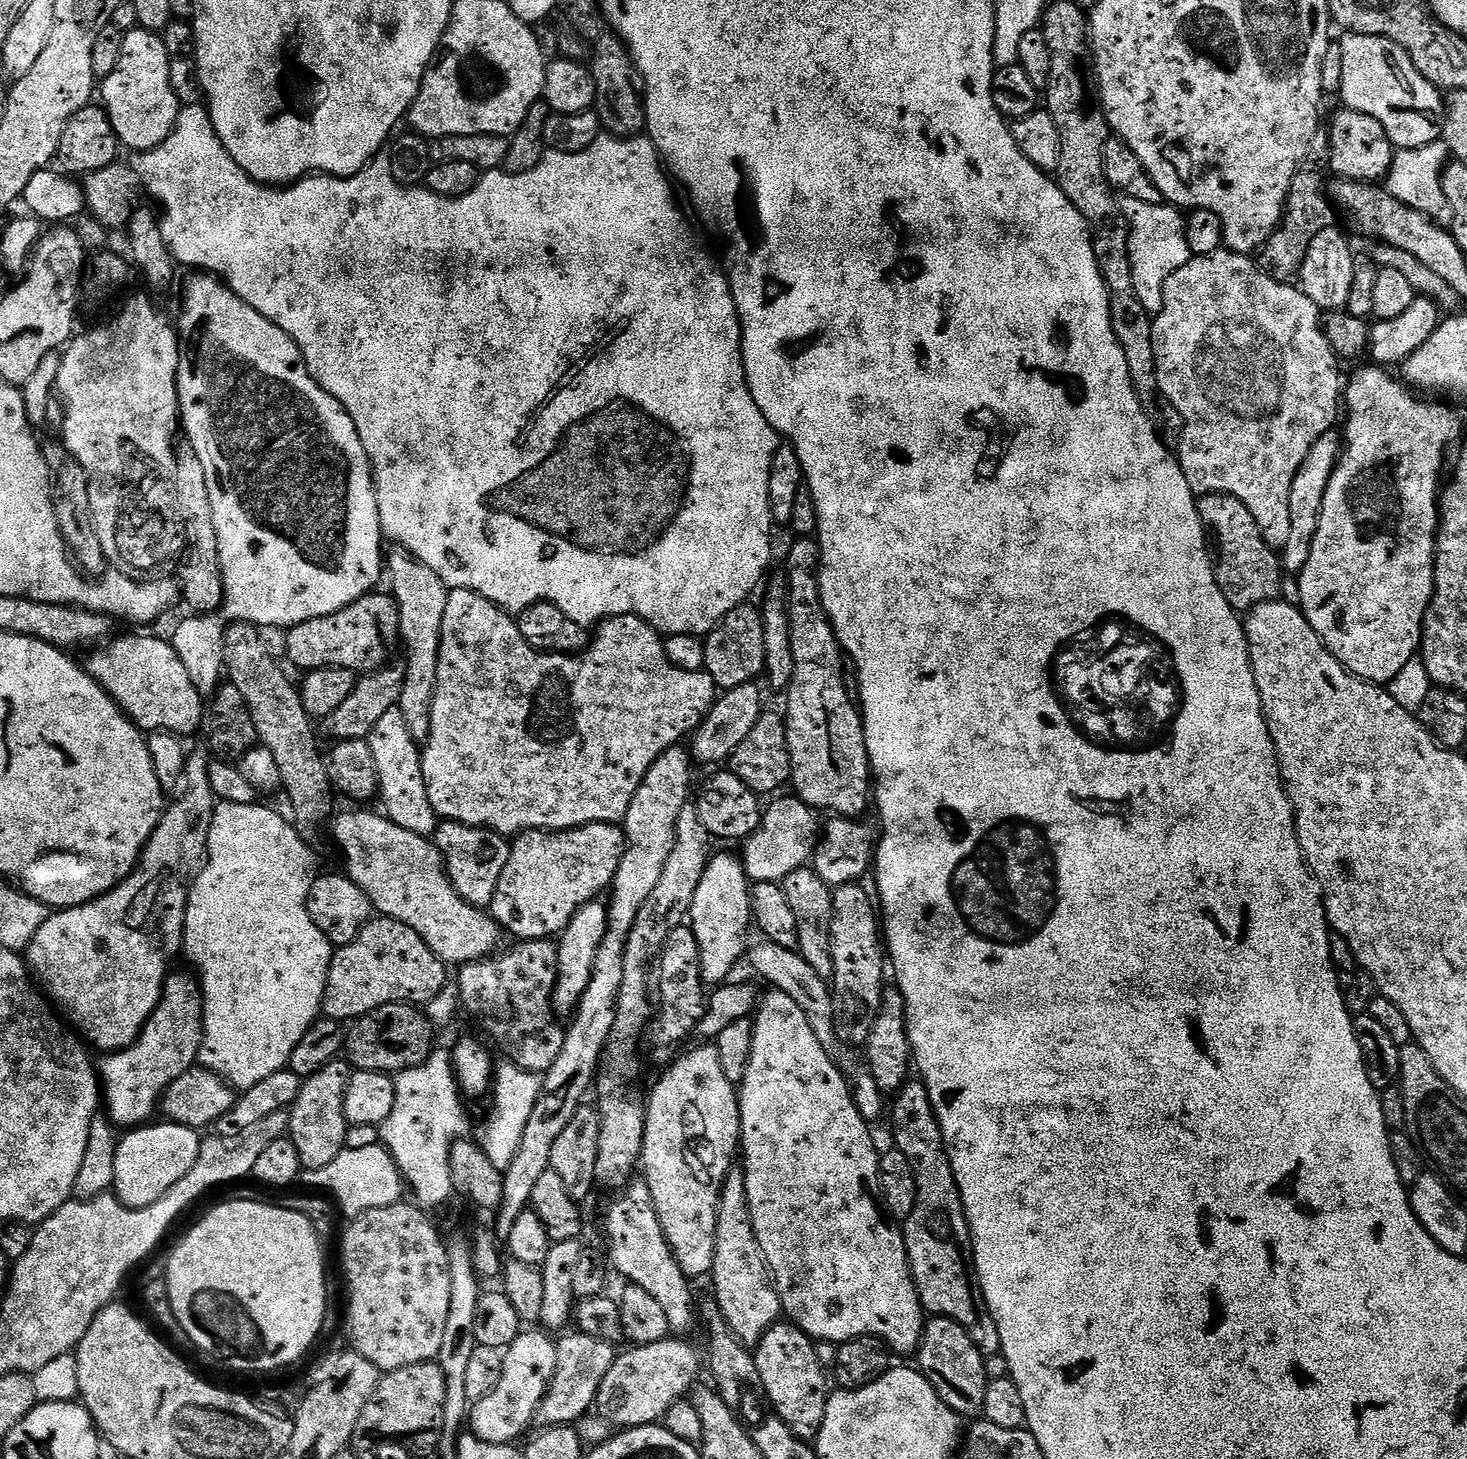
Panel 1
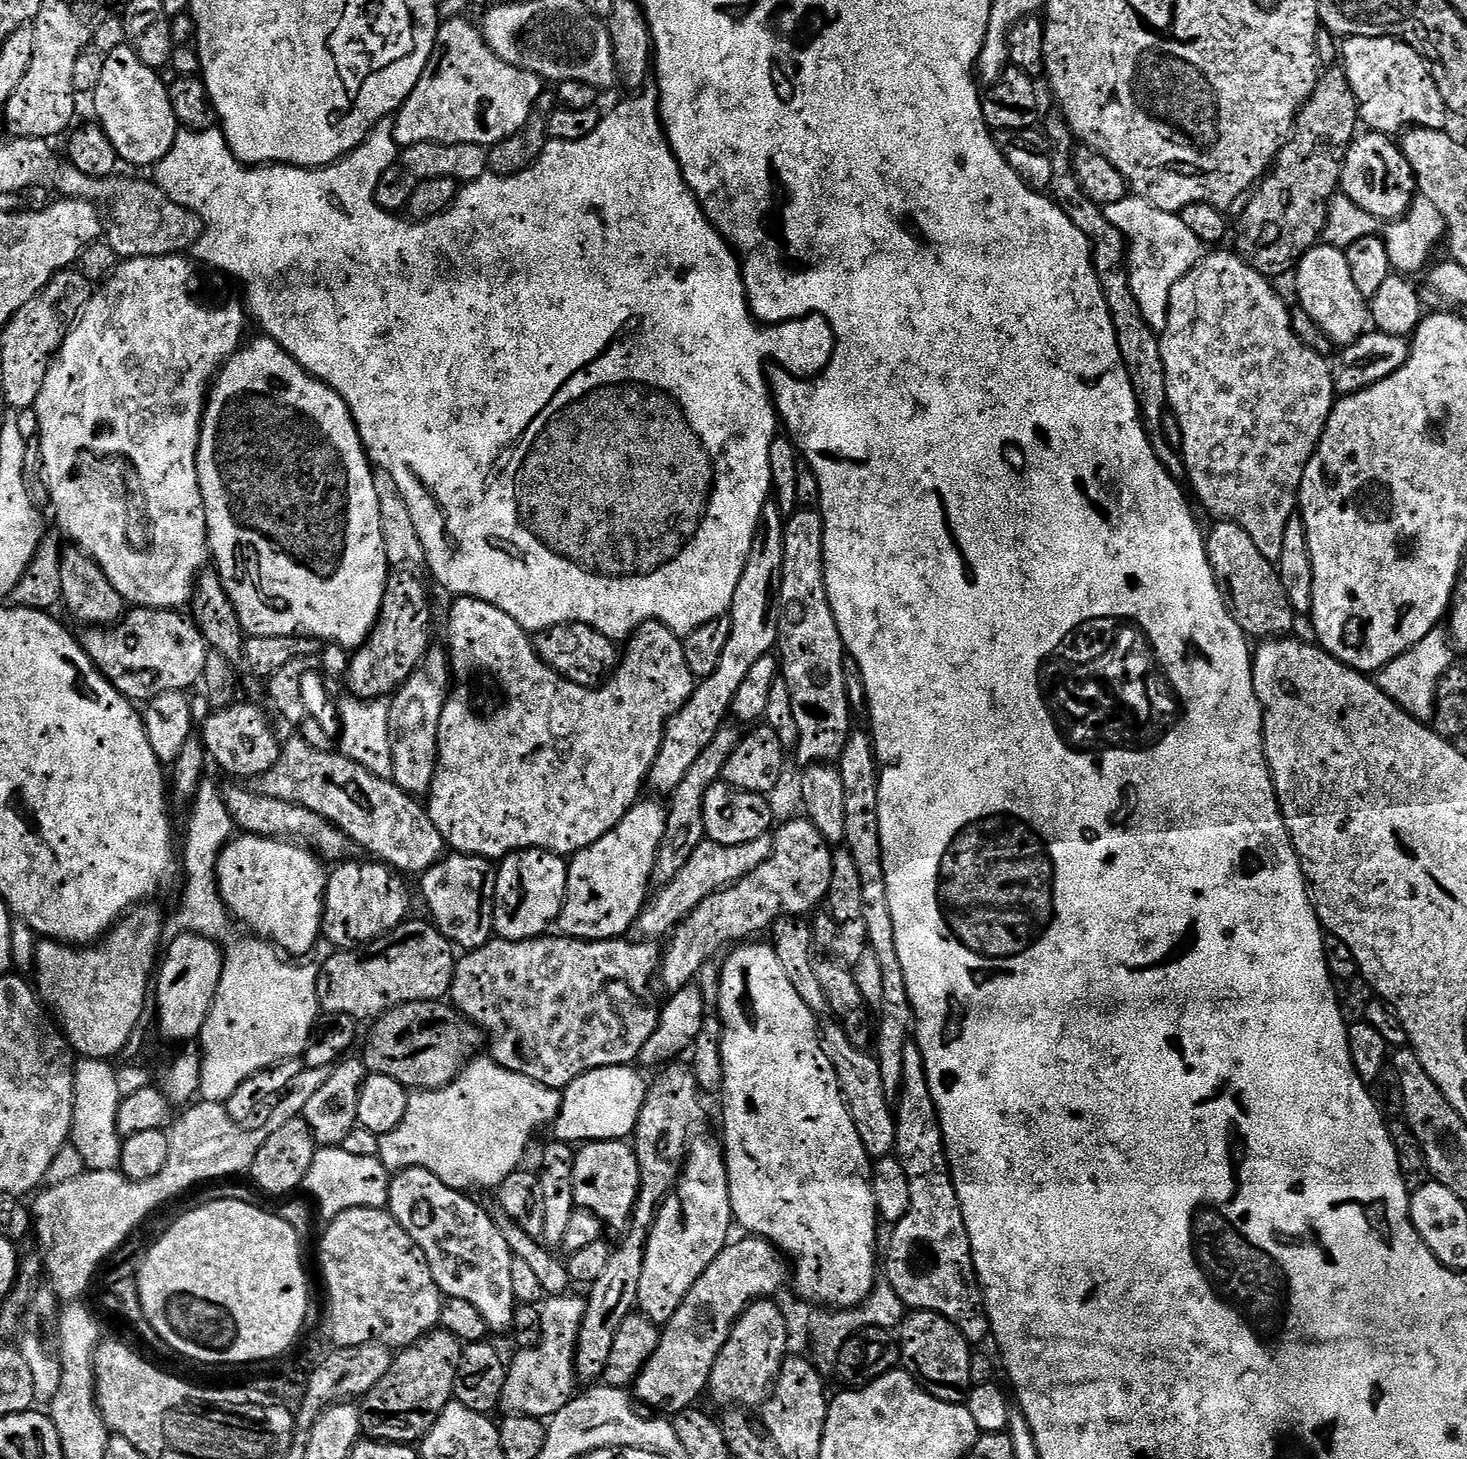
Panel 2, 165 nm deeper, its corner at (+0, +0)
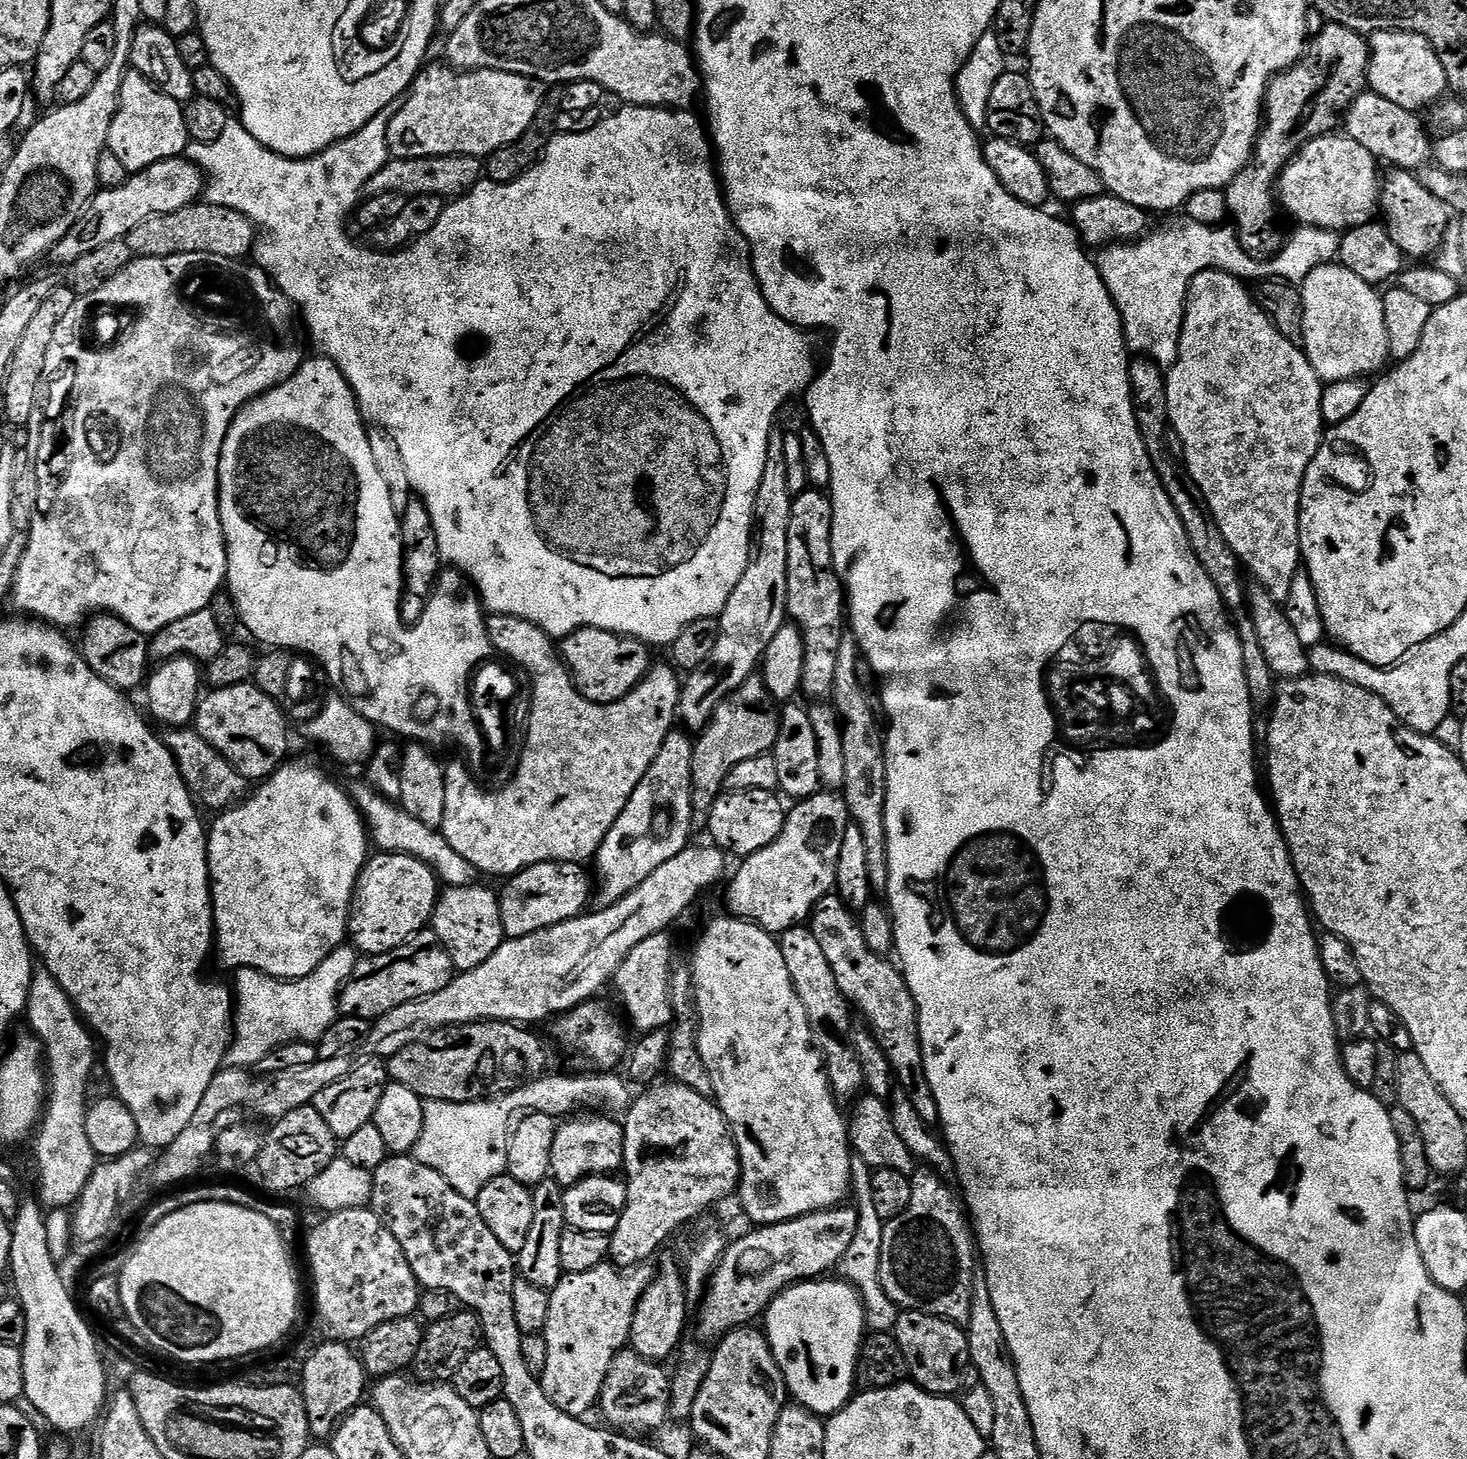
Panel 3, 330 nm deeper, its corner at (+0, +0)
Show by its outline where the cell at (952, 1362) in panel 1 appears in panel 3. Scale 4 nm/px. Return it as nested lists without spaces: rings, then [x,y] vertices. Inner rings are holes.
[[[904,1310],[899,1313],[894,1335],[898,1346],[902,1346],[902,1358],[906,1358],[911,1383],[935,1396],[955,1397],[961,1391],[961,1371],[969,1361],[968,1334],[961,1325]]]

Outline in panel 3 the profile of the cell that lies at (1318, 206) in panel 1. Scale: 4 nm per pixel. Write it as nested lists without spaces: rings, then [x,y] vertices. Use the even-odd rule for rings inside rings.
[[[1328,22],[1321,33],[1313,35],[1311,37],[1310,43],[1307,45],[1306,51],[1303,56],[1301,56],[1300,61],[1295,64],[1293,68],[1287,68],[1285,72],[1280,72],[1273,78],[1273,80],[1268,83],[1268,92],[1264,96],[1264,111],[1262,113],[1262,127],[1260,129],[1259,136],[1256,137],[1255,145],[1252,149],[1252,159],[1249,160],[1248,165],[1237,174],[1233,180],[1231,180],[1226,189],[1226,202],[1228,203],[1228,215],[1230,217],[1231,223],[1234,225],[1236,230],[1236,235],[1240,238],[1240,245],[1244,247],[1251,256],[1275,256],[1276,251],[1278,251],[1285,242],[1286,232],[1280,229],[1280,224],[1276,221],[1276,212],[1278,213],[1278,181],[1282,170],[1285,166],[1296,157],[1296,153],[1299,152],[1300,147],[1303,144],[1308,144],[1314,138],[1319,136],[1329,135],[1333,131],[1332,128],[1335,124],[1338,124],[1338,117],[1347,109],[1349,104],[1357,100],[1360,93],[1368,88],[1368,53],[1370,51],[1370,44],[1367,39],[1361,33],[1350,30],[1346,26],[1341,24],[1334,24]]]

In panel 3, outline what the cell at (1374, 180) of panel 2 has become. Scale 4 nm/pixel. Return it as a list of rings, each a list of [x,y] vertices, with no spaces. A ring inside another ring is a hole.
[[[1392,170],[1383,177],[1380,185],[1380,207],[1383,223],[1390,230],[1390,238],[1398,245],[1405,257],[1420,262],[1423,256],[1432,256],[1444,240],[1448,228],[1450,209],[1443,200],[1438,199],[1420,181],[1419,175],[1403,170]]]

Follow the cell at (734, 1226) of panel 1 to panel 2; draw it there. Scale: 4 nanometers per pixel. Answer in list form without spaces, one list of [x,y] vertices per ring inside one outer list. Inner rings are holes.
[[[772,1298],[755,1300],[736,1320],[727,1342],[722,1346],[714,1362],[712,1377],[708,1383],[710,1396],[724,1406],[739,1406],[744,1410],[756,1410],[769,1399],[776,1376],[789,1355],[788,1320]]]

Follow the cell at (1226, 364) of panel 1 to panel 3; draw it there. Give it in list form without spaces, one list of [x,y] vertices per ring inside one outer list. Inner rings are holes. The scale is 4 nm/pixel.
[[[1200,272],[1192,279],[1188,288],[1188,297],[1184,303],[1184,325],[1180,335],[1180,358],[1167,369],[1166,398],[1168,399],[1168,422],[1171,431],[1178,434],[1184,443],[1182,457],[1183,467],[1198,486],[1208,504],[1208,511],[1216,521],[1218,530],[1222,530],[1222,538],[1230,546],[1241,565],[1256,579],[1255,583],[1269,592],[1278,602],[1287,601],[1290,586],[1294,586],[1294,578],[1302,571],[1302,557],[1300,554],[1300,495],[1306,478],[1306,470],[1310,462],[1314,462],[1314,454],[1318,454],[1320,444],[1324,440],[1326,425],[1322,418],[1322,394],[1325,385],[1320,375],[1310,366],[1308,356],[1301,345],[1290,342],[1270,322],[1268,315],[1260,309],[1255,295],[1249,285],[1241,277],[1230,272]]]

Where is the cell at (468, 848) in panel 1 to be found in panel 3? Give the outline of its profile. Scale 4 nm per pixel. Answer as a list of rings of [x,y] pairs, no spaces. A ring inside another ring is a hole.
[[[477,882],[457,888],[445,887],[436,897],[430,928],[450,954],[453,969],[457,973],[482,966],[482,962],[486,962],[486,958],[490,958],[490,954],[494,954],[494,950],[498,950],[498,946],[506,939],[500,917],[499,895],[483,888],[482,884]]]

